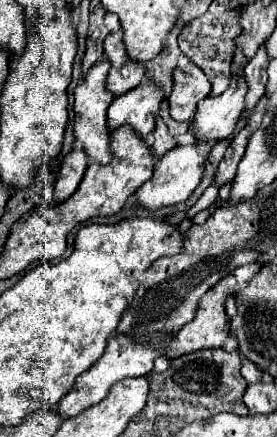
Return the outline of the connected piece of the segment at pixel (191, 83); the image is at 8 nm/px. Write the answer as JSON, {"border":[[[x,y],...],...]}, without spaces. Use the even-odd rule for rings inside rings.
{"border":[[[192,62],[186,68],[174,70],[174,88],[168,96],[170,116],[178,122],[190,122],[192,114],[196,114],[196,106],[202,98],[210,94],[212,86],[206,74]]]}

